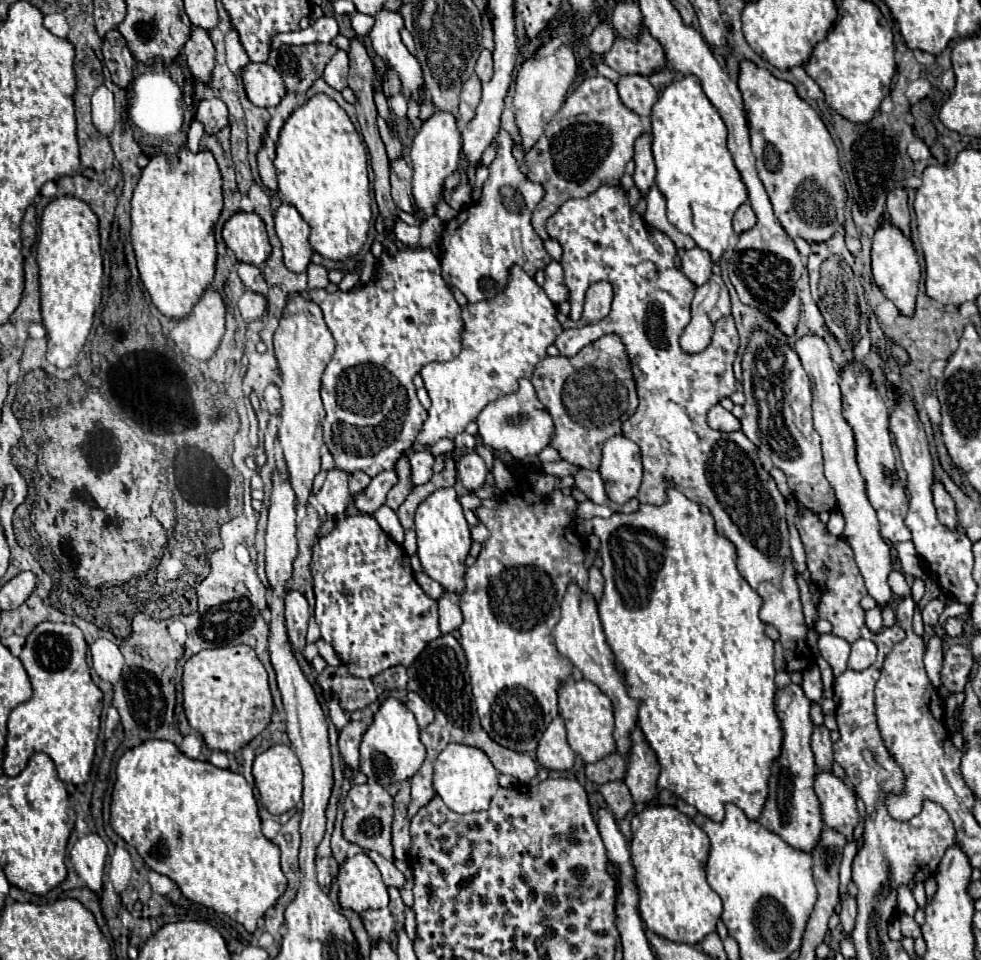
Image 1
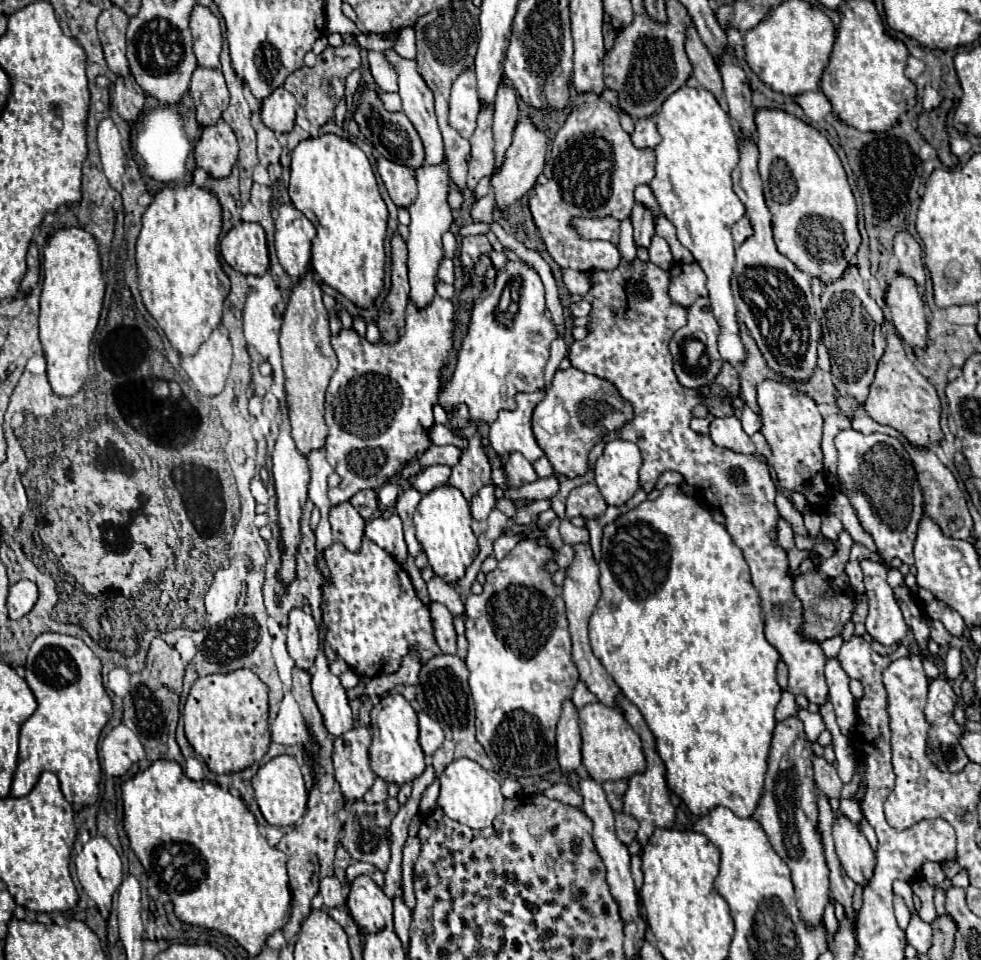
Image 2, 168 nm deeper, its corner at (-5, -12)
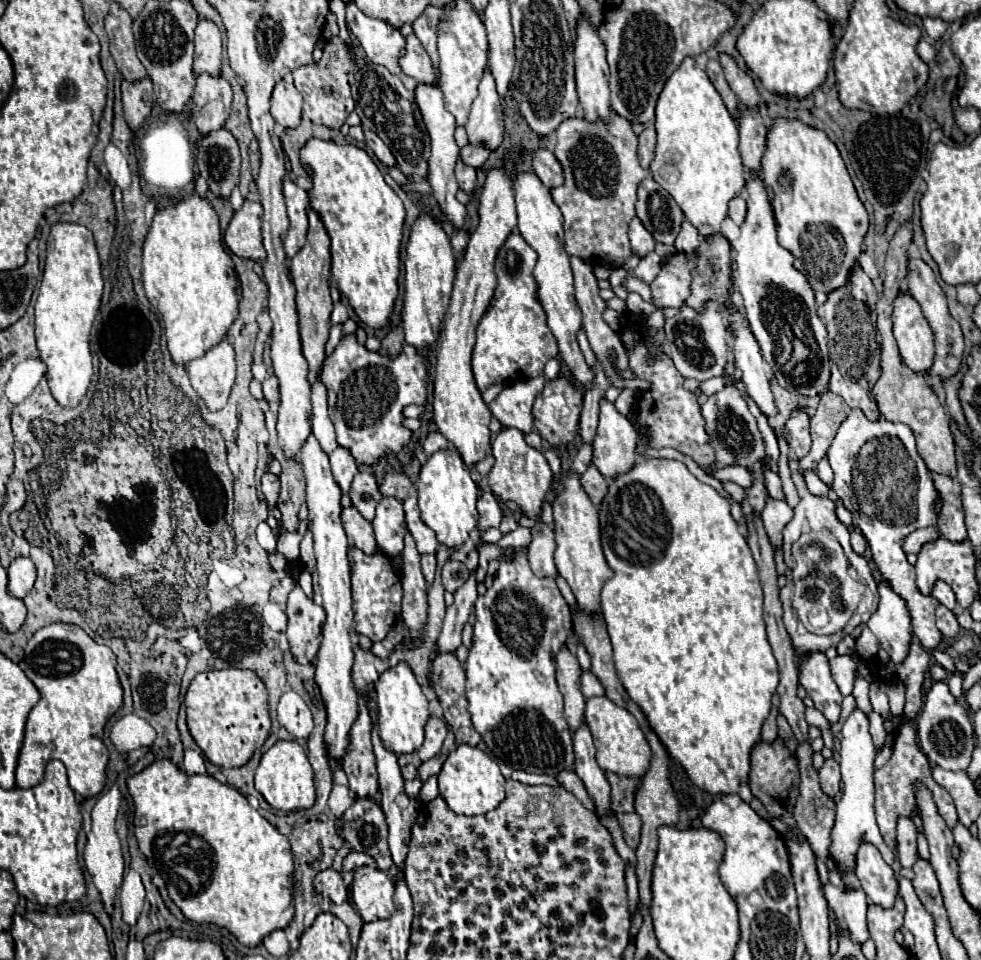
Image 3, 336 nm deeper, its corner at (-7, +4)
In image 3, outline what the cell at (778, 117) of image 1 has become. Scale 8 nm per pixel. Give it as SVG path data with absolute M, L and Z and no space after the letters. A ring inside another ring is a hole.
M775 118L767 130L767 150L761 160L761 174L775 212L779 244L795 256L795 268L809 278L815 292L831 292L847 284L851 268L857 266L857 256L861 254L869 220L837 146L823 130L817 130L797 118Z

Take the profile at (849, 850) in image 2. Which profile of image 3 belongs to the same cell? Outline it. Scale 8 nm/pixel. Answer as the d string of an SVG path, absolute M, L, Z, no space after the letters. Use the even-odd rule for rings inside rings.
M861 842L857 848L855 876L873 904L883 908L891 908L891 904L895 904L899 884L893 878L891 866L885 864L881 852L871 842Z

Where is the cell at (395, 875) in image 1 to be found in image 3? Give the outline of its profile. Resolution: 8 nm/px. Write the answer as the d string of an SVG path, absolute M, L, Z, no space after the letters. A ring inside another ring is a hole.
M349 852L347 856L345 856L345 860L343 860L343 880L345 880L345 884L349 886L351 884L351 880L353 880L353 874L355 874L355 870L359 868L359 866L367 866L367 864L371 864L371 862L375 862L369 854L365 854L365 852Z

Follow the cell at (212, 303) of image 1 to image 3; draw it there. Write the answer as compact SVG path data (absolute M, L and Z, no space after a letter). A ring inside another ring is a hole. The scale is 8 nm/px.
M221 338L215 346L207 348L203 356L193 358L187 366L193 388L211 410L219 410L235 382L235 350L231 342Z

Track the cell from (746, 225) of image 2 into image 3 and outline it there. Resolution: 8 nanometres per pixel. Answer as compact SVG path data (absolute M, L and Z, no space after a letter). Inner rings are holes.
M737 196L735 200L731 200L731 204L729 204L729 218L731 218L737 226L741 226L741 224L745 222L745 214L747 214L747 204L745 204L745 200L743 200L741 196Z

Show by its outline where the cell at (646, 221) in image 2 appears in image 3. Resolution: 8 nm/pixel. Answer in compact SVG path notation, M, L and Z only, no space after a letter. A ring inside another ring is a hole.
M639 218L631 220L629 226L629 240L631 240L631 248L635 254L645 256L647 252L651 252L655 248L655 240L651 236L651 232L643 226L643 222Z

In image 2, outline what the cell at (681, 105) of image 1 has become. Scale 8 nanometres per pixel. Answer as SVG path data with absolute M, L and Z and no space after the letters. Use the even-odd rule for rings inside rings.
M683 86L663 102L663 106L655 118L655 124L661 134L661 142L655 148L655 156L657 156L655 178L651 180L649 188L651 188L653 196L657 198L659 208L665 214L665 218L671 220L673 226L677 228L679 242L693 254L695 262L707 274L707 290L709 290L709 298L711 298L711 308L713 308L713 314L721 328L721 332L719 332L721 358L725 362L733 364L733 368L739 368L745 362L747 352L741 342L739 318L737 318L737 310L735 310L735 302L733 302L733 294L731 294L731 286L729 286L731 274L733 274L733 264L735 264L735 246L733 246L731 226L743 218L745 206L733 192L733 184L731 184L731 172L733 172L733 168L737 168L737 156L739 156L731 118L719 106L719 102L715 100L715 96L709 90Z

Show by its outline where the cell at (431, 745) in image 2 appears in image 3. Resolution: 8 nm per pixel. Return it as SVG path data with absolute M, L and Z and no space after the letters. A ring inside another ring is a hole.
M429 716L427 724L425 724L425 742L423 746L417 750L421 760L429 760L431 756L435 756L443 744L447 736L447 724L443 718L437 716Z

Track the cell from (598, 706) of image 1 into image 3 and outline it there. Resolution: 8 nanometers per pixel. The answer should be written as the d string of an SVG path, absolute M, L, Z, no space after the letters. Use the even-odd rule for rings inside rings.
M593 696L587 700L587 706L585 706L585 724L593 734L593 742L597 748L597 762L603 770L625 774L631 778L639 778L643 776L643 772L647 772L649 760L651 760L651 748L635 716L629 710L617 706L607 696Z

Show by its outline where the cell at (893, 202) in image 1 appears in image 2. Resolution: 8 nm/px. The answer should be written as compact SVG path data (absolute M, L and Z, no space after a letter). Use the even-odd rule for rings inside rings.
M909 232L895 236L895 256L901 262L901 274L915 280L921 294L925 294L925 268L921 262L921 248Z

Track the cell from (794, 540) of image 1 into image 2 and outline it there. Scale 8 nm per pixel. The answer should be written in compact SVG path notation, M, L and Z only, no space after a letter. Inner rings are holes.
M777 492L777 500L775 500L775 502L777 502L777 510L779 510L779 514L791 522L793 532L795 532L795 534L805 536L805 534L807 534L807 528L803 526L801 512L797 512L797 510L793 508L791 500L789 500L789 498L787 498L783 492Z

